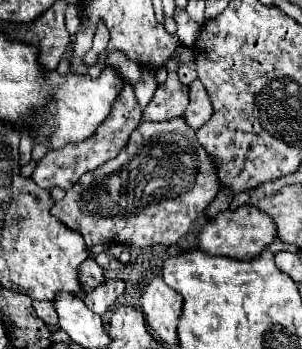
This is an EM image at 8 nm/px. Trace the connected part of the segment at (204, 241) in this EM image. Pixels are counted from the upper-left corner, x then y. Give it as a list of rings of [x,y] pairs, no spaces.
[[[239,207],[237,211],[221,211],[213,219],[209,219],[201,231],[197,233],[197,247],[207,255],[225,255],[237,259],[251,259],[259,255],[273,239],[277,237],[273,219],[265,213],[257,211],[257,207]]]

